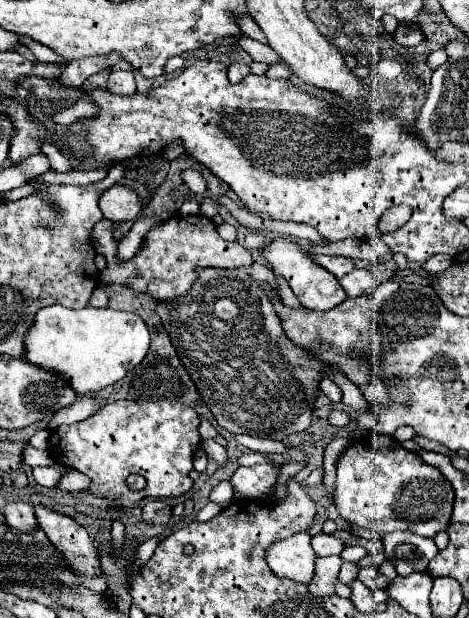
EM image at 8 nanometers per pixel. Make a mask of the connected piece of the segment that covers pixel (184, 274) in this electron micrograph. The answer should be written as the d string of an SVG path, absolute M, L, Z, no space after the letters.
M196 214L196 216L174 216L168 222L152 228L146 234L146 246L142 254L136 254L128 262L116 260L116 240L114 240L114 224L102 220L94 226L92 246L98 254L108 260L106 270L102 272L102 282L120 282L132 286L138 292L146 292L156 300L172 300L192 288L196 282L196 266L214 266L214 268L240 268L250 266L254 260L250 252L238 242L226 242L218 236L212 220Z

